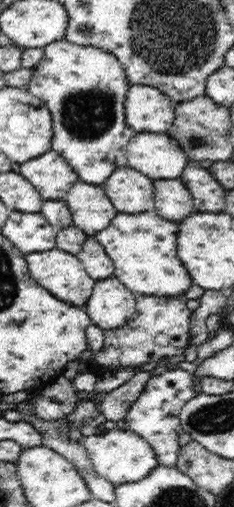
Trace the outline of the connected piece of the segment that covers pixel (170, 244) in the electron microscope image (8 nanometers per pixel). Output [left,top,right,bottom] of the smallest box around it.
[94,208,192,297]

